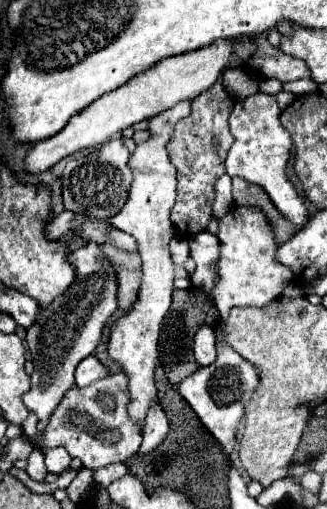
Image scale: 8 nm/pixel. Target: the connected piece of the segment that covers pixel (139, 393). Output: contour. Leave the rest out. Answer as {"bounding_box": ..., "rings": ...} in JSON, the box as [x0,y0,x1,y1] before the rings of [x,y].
{"bounding_box":[109,102,191,422],"rings":[[[179,102],[177,106],[163,110],[161,114],[157,114],[149,120],[149,128],[147,128],[151,134],[149,140],[145,140],[143,144],[137,144],[135,152],[129,158],[129,168],[133,170],[133,182],[129,186],[127,202],[117,214],[113,214],[113,218],[109,218],[111,226],[131,234],[137,240],[139,254],[143,258],[143,284],[139,290],[139,298],[133,304],[133,310],[111,326],[111,338],[109,338],[109,356],[115,358],[123,366],[123,372],[129,376],[129,394],[131,394],[129,396],[131,398],[129,416],[133,420],[141,420],[141,422],[145,420],[145,412],[147,412],[149,404],[157,402],[157,388],[153,384],[153,370],[155,370],[155,360],[157,360],[157,340],[159,340],[159,332],[161,332],[161,322],[163,322],[163,318],[171,306],[171,294],[173,294],[173,270],[175,270],[175,266],[173,266],[171,256],[169,256],[169,242],[173,238],[173,226],[171,226],[169,214],[171,214],[171,208],[175,204],[175,166],[169,160],[167,142],[173,134],[173,126],[177,124],[177,120],[185,118],[189,114],[189,110],[191,110],[189,102]]]}

